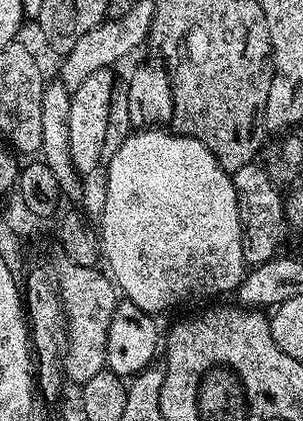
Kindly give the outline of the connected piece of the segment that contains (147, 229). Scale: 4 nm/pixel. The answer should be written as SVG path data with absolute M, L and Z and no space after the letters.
M160 126L133 131L107 161L104 213L98 235L107 271L127 303L161 314L203 296L235 293L246 275L244 237L232 177L202 142Z

